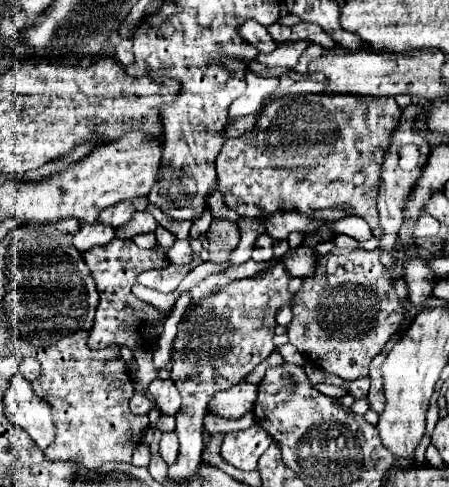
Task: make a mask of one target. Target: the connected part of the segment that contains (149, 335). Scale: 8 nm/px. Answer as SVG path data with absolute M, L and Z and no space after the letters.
M113 239L105 247L93 247L83 253L85 263L89 265L93 279L99 291L99 307L95 313L95 321L89 333L89 349L105 349L109 345L129 347L131 351L139 347L147 347L157 341L163 333L165 313L155 309L149 303L143 303L131 293L135 277L147 269L163 269L169 265L167 253L159 249L141 249L131 239Z

